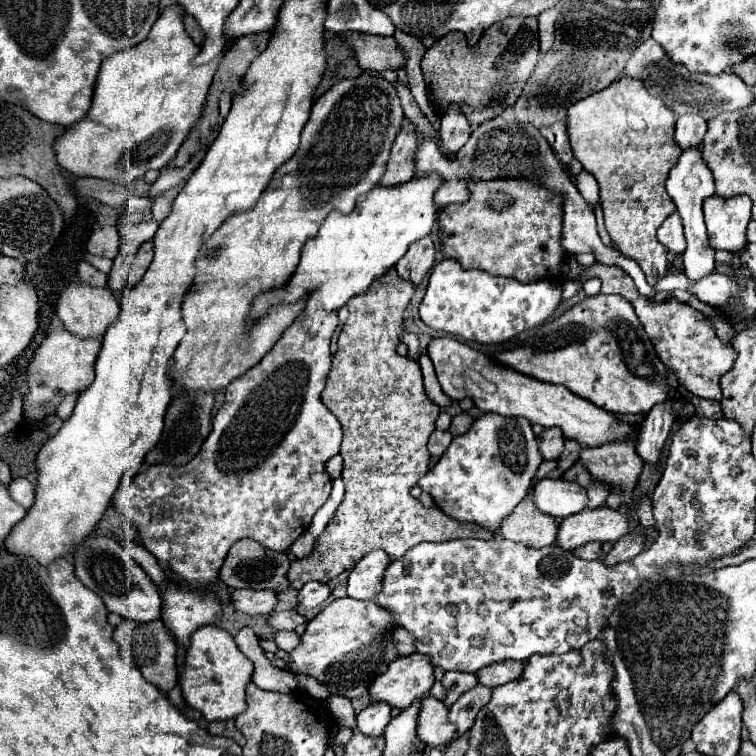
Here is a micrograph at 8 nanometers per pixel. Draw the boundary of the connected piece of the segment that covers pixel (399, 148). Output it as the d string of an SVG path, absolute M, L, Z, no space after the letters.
M400 132L392 144L390 160L386 166L386 172L380 180L382 186L400 186L412 180L414 176L414 146L416 146L418 134Z

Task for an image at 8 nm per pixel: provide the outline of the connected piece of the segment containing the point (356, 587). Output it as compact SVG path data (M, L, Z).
M370 550L364 554L348 576L348 596L356 600L372 600L378 594L378 582L386 570L390 556L384 550Z

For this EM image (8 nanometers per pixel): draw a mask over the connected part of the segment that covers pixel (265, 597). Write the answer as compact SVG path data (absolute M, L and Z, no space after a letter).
M234 590L230 594L230 602L238 612L244 612L248 616L256 614L270 614L276 606L276 594L270 590Z

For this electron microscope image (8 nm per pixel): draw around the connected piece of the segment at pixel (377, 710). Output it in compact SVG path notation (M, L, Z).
M370 704L356 716L356 728L366 736L382 736L390 718L390 708L386 704Z

